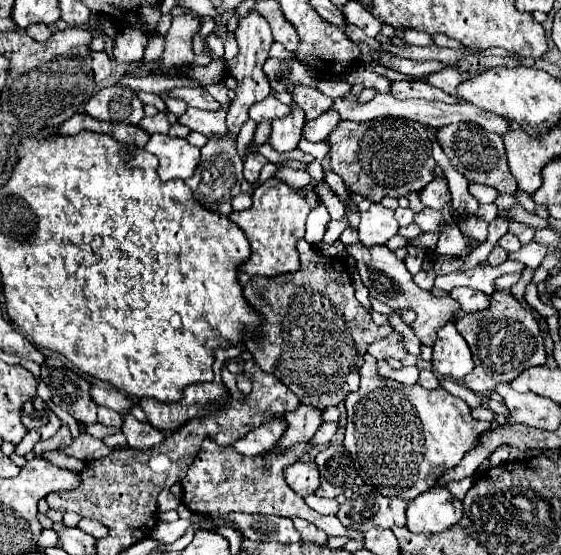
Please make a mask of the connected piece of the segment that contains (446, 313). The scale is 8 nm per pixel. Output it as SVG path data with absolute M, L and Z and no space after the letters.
M354 243L354 245L346 245L346 251L356 261L356 269L362 277L362 283L368 287L370 297L376 297L376 299L380 299L382 303L386 303L394 309L408 307L408 309L416 311L416 317L418 317L416 323L418 325L414 325L414 333L424 345L432 347L434 345L432 339L436 339L436 331L460 311L460 305L452 297L436 297L432 291L420 289L412 281L412 275L408 273L404 261L398 259L386 247L364 247L362 243Z

